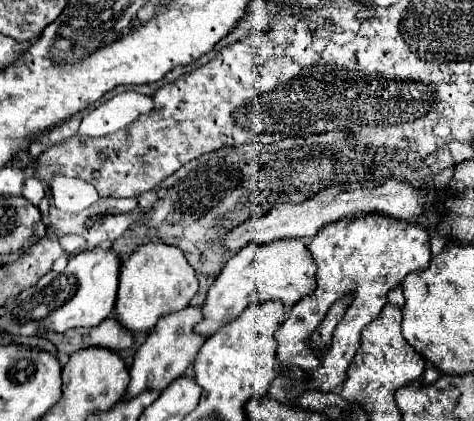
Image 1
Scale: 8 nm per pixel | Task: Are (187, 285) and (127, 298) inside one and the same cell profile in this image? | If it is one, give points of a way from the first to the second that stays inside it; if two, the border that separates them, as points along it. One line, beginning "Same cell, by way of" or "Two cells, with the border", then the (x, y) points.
Same cell, by way of (156, 279)

